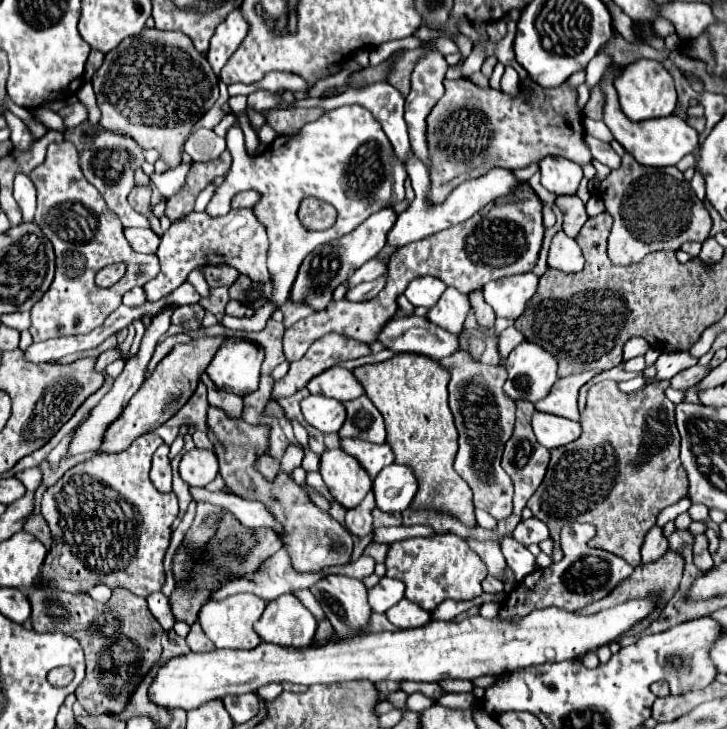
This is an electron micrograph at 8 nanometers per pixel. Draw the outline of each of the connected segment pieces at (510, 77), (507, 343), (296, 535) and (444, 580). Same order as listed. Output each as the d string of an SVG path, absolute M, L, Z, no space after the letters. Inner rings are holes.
M511 66L505 68L505 74L501 78L501 90L505 94L509 94L509 96L517 96L519 94L519 76Z
M515 326L505 328L497 338L499 338L499 352L501 352L503 358L507 358L507 354L509 354L517 344L521 344L521 342L525 340L523 334L515 330Z
M211 406L207 416L209 440L215 444L215 454L219 458L219 472L225 484L241 498L261 500L271 508L275 518L285 526L285 536L281 536L283 546L289 550L293 568L297 572L319 572L329 566L343 566L351 562L353 540L345 526L333 520L327 512L319 510L309 502L305 492L289 478L289 474L279 474L275 482L267 482L255 468L255 460L265 454L269 442L269 430L263 426L249 426L247 422L229 420L219 408Z
M443 534L443 536L415 536L401 542L393 542L385 560L387 576L405 584L405 598L431 612L443 600L473 600L483 593L482 581L487 576L484 562L467 546L465 540Z

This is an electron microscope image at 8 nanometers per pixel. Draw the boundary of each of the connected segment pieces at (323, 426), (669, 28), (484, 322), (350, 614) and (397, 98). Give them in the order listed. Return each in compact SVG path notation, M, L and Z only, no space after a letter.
M307 396L301 400L301 412L307 424L321 432L337 432L345 422L345 408L341 402L327 396Z
M657 18L657 20L651 22L651 24L653 24L655 34L659 34L659 36L663 36L663 38L675 32L675 26L673 26L669 20L665 20L665 18Z
M475 290L473 294L469 294L469 302L471 302L471 308L475 312L475 318L477 318L477 326L479 330L491 330L493 328L493 322L495 322L495 312L491 310L491 306L483 300L483 290Z
M329 574L325 578L321 578L315 586L309 588L315 598L319 600L325 618L333 624L335 632L337 632L337 640L343 638L355 638L359 634L365 632L365 628L369 626L369 616L371 616L371 608L367 604L367 588L363 586L361 580L345 576L345 574Z
M375 82L373 86L365 86L365 88L347 88L341 96L337 94L337 96L331 96L331 98L325 98L325 100L323 98L311 98L311 106L319 106L325 112L331 112L331 110L347 106L347 104L359 104L359 106L367 108L383 126L395 154L405 162L405 156L411 150L411 144L409 144L409 136L407 136L407 124L403 120L403 102L405 102L405 98L401 96L401 92L391 88L389 82Z

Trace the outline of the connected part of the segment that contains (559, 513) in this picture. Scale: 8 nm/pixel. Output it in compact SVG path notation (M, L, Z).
M657 380L645 388L623 394L617 390L615 382L597 382L587 392L587 406L581 412L581 436L561 448L551 450L551 462L539 490L529 498L527 508L535 518L547 524L551 538L555 542L553 562L563 558L559 532L569 522L589 522L597 528L597 534L589 540L591 548L601 548L611 554L621 556L631 566L641 564L641 544L645 534L655 526L657 516L663 508L675 504L687 496L689 480L679 460L679 432L675 428L675 404L665 396L669 380Z

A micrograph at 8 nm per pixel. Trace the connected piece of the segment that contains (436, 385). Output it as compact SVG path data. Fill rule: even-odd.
M397 354L395 358L383 362L383 364L367 364L353 370L353 376L363 386L369 400L375 404L375 408L381 410L381 416L385 420L387 428L387 444L391 446L395 454L395 464L405 464L413 470L417 478L417 494L411 502L413 510L439 510L445 514L451 514L459 522L475 528L475 508L471 500L471 490L467 482L455 472L453 460L457 454L457 430L453 424L453 414L447 404L447 382L449 372L439 366L439 362L419 356L419 354Z

